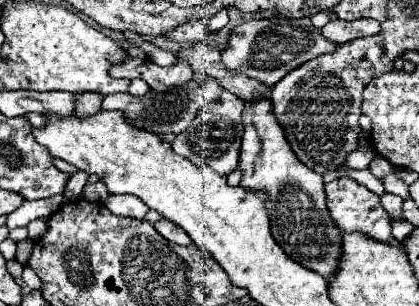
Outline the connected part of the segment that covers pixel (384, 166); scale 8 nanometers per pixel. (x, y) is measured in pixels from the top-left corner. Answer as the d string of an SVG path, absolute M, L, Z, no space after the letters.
M376 156L372 162L370 162L370 166L368 166L368 170L376 176L376 178L384 178L384 174L390 174L390 172L396 172L396 168L386 160L386 158L382 158L382 156Z

